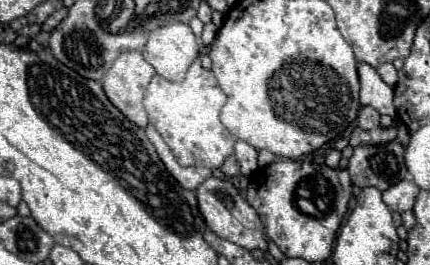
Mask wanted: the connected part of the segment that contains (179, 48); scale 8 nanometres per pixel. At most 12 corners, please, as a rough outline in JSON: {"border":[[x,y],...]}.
{"border":[[187,24],[149,34],[143,58],[165,80],[185,78],[199,52]]}

